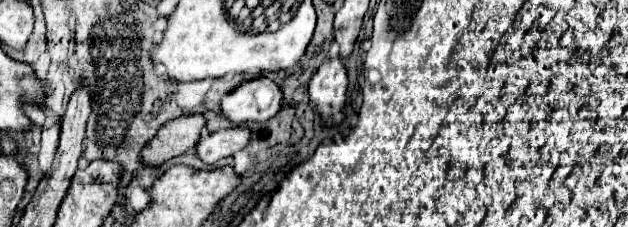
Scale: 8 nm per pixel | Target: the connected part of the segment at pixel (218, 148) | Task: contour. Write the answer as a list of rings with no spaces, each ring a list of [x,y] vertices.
[[[242,126],[212,132],[198,142],[198,156],[206,164],[214,164],[220,158],[228,158],[234,152],[244,150],[250,144],[250,138],[252,138],[252,132]]]

